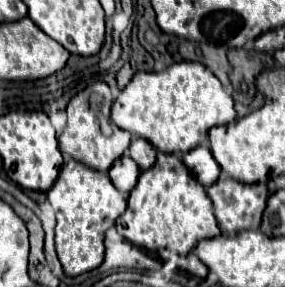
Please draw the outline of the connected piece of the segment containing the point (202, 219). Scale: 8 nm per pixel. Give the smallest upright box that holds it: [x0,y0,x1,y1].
[115,152,221,254]

